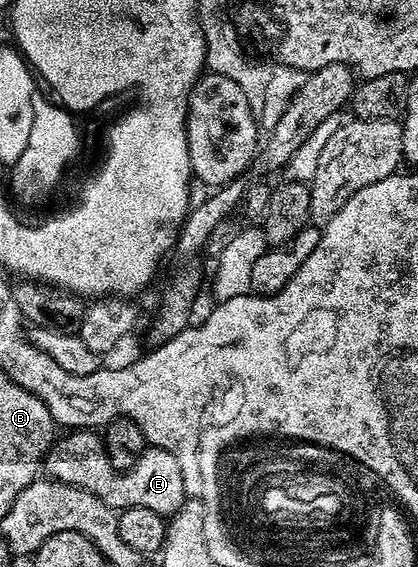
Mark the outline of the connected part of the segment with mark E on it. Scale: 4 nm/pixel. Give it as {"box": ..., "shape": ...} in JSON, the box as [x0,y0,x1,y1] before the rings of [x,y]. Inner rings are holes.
{"box":[42,430,186,518],"shape":[[[72,430],[62,436],[49,448],[42,465],[43,471],[51,479],[85,488],[113,510],[146,506],[146,510],[154,510],[154,514],[171,518],[184,504],[186,499],[184,475],[174,454],[148,446],[134,466],[118,470],[110,462],[99,431]]]}

